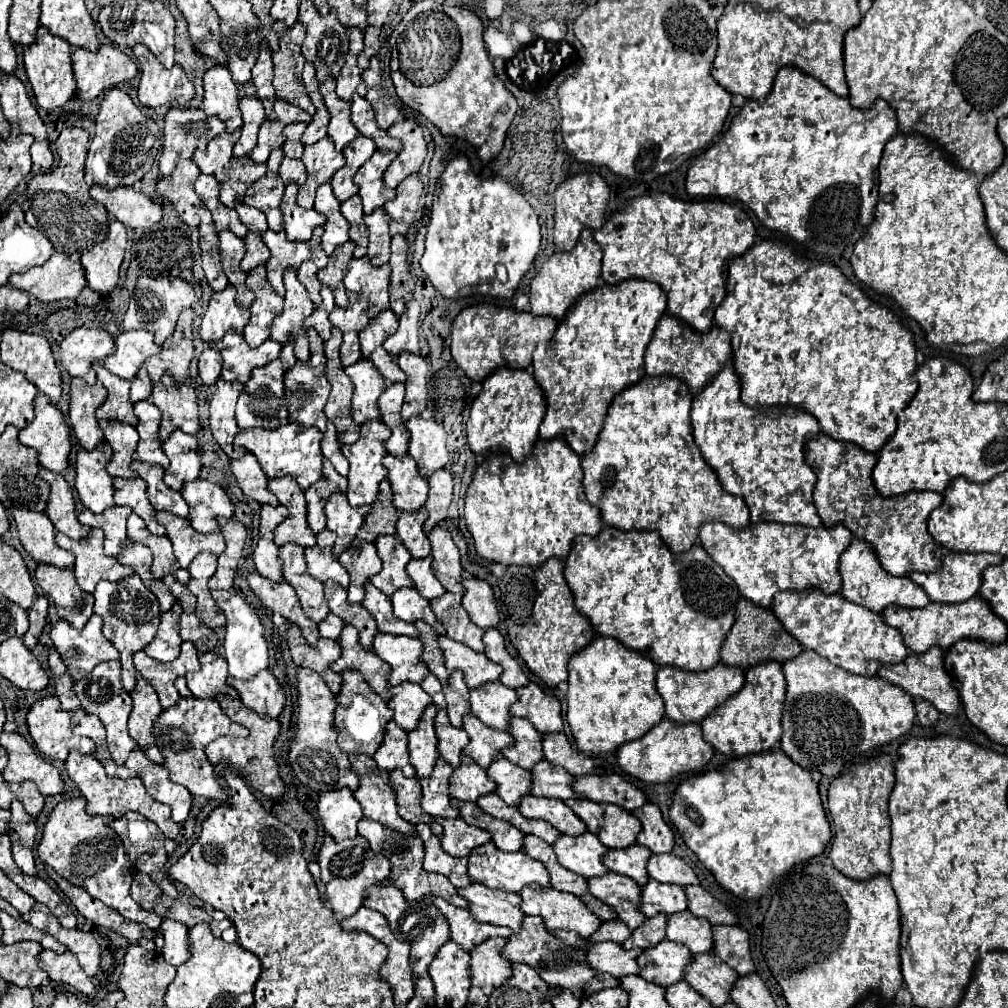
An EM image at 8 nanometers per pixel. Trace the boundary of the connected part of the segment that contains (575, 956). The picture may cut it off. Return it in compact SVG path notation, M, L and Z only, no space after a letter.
M529 915L523 917L521 931L507 937L507 943L503 947L503 957L507 961L519 961L519 963L527 963L527 965L535 967L549 987L565 987L577 999L587 999L589 995L593 995L601 989L619 985L619 979L615 979L613 975L599 973L599 971L591 969L587 963L583 963L583 959L585 959L583 951L573 951L571 947L565 947L555 937L551 937L543 925L543 919L539 919L539 917L529 917Z

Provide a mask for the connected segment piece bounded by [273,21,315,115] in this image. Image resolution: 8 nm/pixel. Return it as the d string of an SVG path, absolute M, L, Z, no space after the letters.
M275 23L275 33L279 33L279 49L273 51L273 63L275 63L275 79L273 87L279 99L301 107L309 115L315 113L315 107L303 87L301 71L303 71L303 55L301 55L301 43L305 29L301 23L295 23L293 27L283 27L283 23Z

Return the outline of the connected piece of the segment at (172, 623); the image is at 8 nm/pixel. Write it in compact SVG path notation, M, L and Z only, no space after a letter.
M175 603L171 611L161 615L161 623L155 639L143 649L149 657L165 663L165 661L173 661L179 655L179 647L183 643L183 639L179 637L179 615L181 615L179 603Z

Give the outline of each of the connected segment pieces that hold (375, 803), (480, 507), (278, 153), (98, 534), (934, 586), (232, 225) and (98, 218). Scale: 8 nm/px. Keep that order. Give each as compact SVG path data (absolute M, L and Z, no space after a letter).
M349 755L349 761L353 771L359 775L359 789L355 791L355 799L361 803L363 815L371 821L383 823L389 829L413 835L415 827L399 817L395 791L387 785L387 779L381 777L377 763L367 755Z
M539 439L533 447L533 453L523 463L515 463L509 455L491 455L491 459L487 457L475 469L473 481L465 495L465 523L475 541L477 555L505 567L519 565L537 569L551 557L565 559L573 547L575 537L599 535L601 515L597 507L587 503L581 481L581 457L571 447L567 447L563 439Z
M275 149L269 155L269 161L267 161L269 175L267 177L261 177L259 181L255 181L247 189L245 199L243 199L247 205L251 205L251 207L255 207L255 209L259 209L259 211L263 211L267 215L267 225L273 231L281 231L283 229L279 203L283 199L285 185L277 177L277 169L281 165L281 159L283 159L283 151L281 149Z
M99 527L91 529L89 535L81 541L73 541L63 533L57 533L55 541L59 547L73 551L75 579L77 579L79 587L87 593L93 593L97 583L103 579L117 581L117 579L129 577L133 573L131 567L121 565L115 557L109 557L103 553L103 529L99 529Z
M949 553L943 559L941 571L937 571L937 573L913 573L909 577L925 589L925 593L929 595L929 599L933 603L955 605L955 603L963 603L963 601L973 599L981 587L983 571L991 565L1001 565L1001 563L1003 563L1003 557L995 555L995 553Z
M217 203L211 213L213 213L213 223L215 223L215 229L217 229L217 231L229 229L229 231L233 231L237 237L241 237L241 239L245 237L247 227L239 221L239 215L237 215L235 209L229 209L229 207L225 207L223 203Z
M69 127L63 129L55 141L59 163L47 171L33 175L27 183L27 197L29 197L29 209L25 211L25 221L39 229L51 243L55 251L61 253L85 253L95 243L103 241L109 223L107 223L107 211L101 203L93 201L89 197L89 187L83 177L85 169L85 157L87 157L87 145L89 145L89 133L81 127Z

